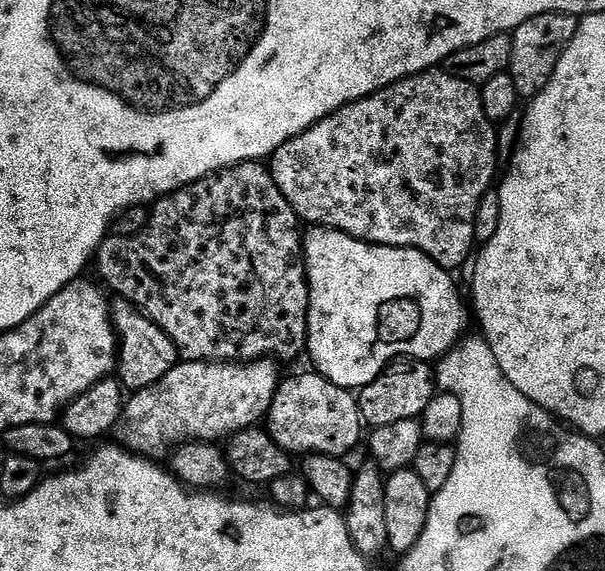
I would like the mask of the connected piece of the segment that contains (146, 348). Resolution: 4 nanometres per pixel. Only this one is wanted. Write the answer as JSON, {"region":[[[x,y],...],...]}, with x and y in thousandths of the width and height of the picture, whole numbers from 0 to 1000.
{"region":[[[202,524],[185,525],[180,539],[193,592],[193,660],[205,683],[221,685],[246,678],[260,671],[260,664],[279,657],[279,650],[298,637],[294,608],[231,541]]]}

